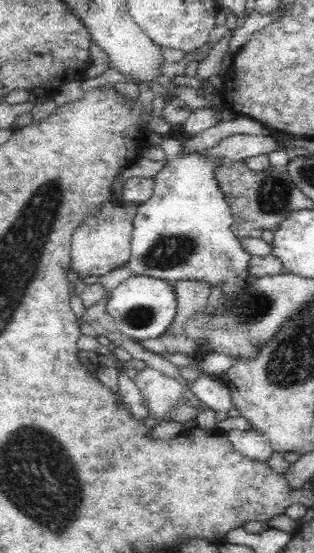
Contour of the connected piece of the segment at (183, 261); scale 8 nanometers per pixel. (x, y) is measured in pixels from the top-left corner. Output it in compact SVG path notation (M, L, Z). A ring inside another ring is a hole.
M171 136L162 138L160 146L164 149L166 162L153 178L152 196L138 206L131 238L131 257L124 266L135 276L158 278L169 283L174 280L208 280L211 287L222 285L222 298L232 300L234 294L242 292L246 278L250 276L246 272L250 254L231 230L232 211L213 177L213 170L226 162L208 160L199 151L182 153L183 142Z

